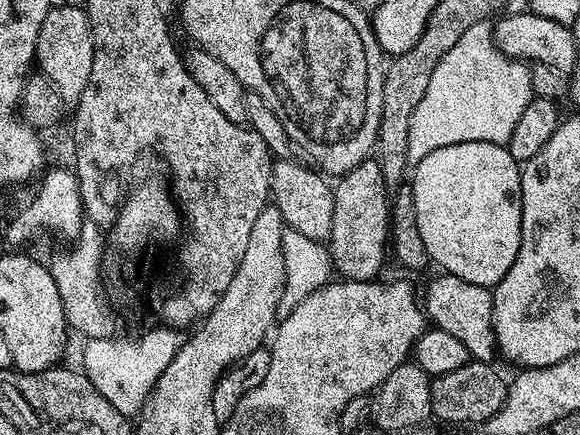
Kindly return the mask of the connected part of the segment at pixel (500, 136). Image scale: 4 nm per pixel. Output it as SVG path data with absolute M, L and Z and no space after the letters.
M480 21L434 67L434 75L430 75L430 87L422 95L422 101L414 107L410 119L410 143L408 144L408 163L415 167L430 155L430 151L438 151L438 147L450 147L454 143L470 143L485 141L495 145L507 146L510 135L514 135L514 126L522 119L522 111L533 99L530 68L525 62L508 57L496 46L494 29L488 21Z

